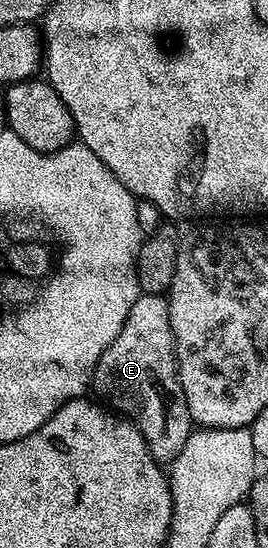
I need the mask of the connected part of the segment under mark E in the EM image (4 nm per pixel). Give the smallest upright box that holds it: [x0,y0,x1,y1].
[92,294,192,465]

